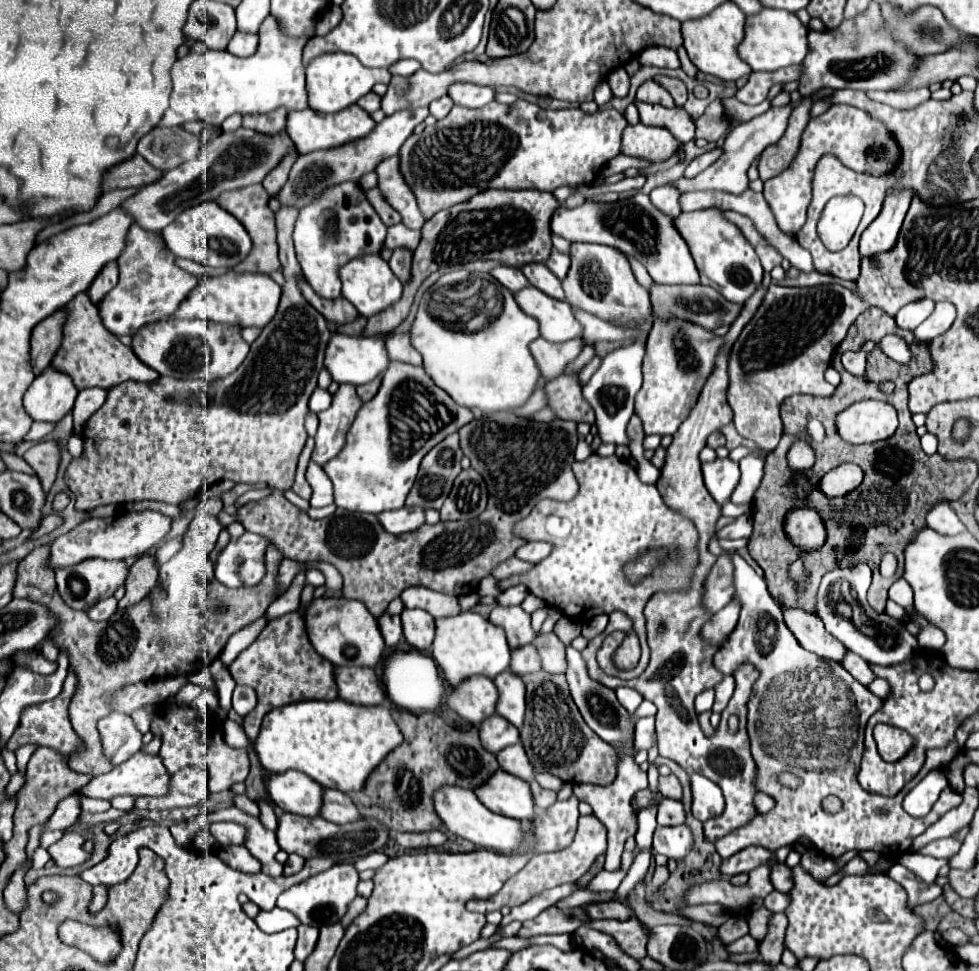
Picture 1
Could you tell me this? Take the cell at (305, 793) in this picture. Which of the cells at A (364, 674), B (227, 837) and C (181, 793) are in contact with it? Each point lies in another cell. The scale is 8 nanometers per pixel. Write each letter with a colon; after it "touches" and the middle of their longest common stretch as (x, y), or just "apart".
A: apart
B: apart
C: apart

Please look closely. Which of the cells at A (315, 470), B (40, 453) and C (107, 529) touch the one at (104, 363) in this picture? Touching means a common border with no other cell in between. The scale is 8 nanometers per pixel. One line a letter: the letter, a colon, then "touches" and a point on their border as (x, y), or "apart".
A: apart
B: apart
C: apart

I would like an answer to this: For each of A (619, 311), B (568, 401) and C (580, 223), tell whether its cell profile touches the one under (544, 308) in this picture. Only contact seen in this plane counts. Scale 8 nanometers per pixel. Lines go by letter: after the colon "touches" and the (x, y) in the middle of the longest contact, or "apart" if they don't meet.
A: touches (569, 304)
B: apart
C: apart

